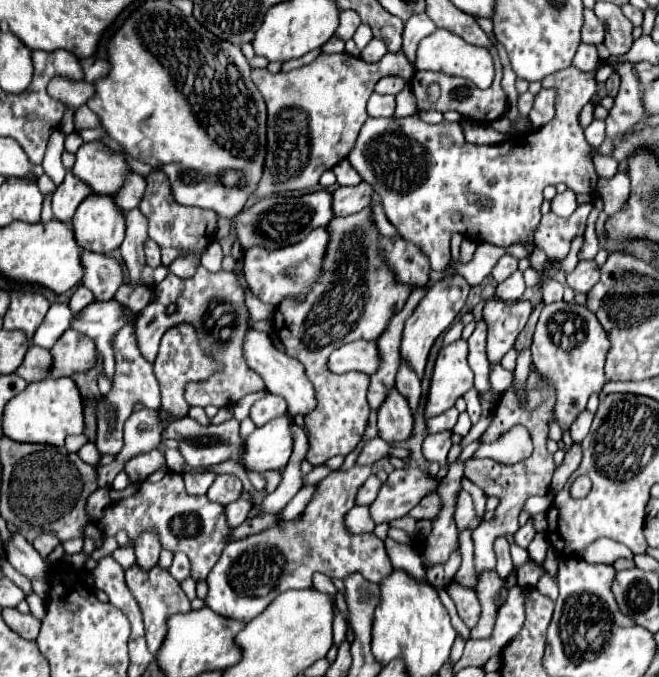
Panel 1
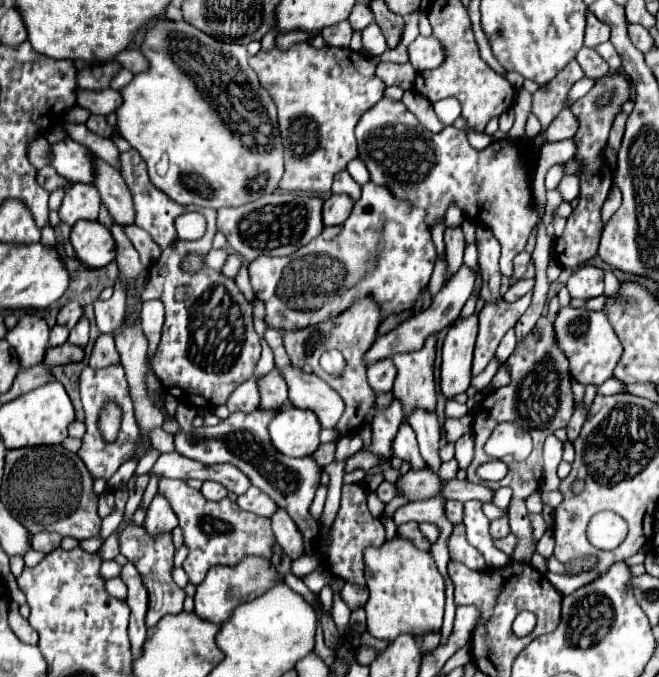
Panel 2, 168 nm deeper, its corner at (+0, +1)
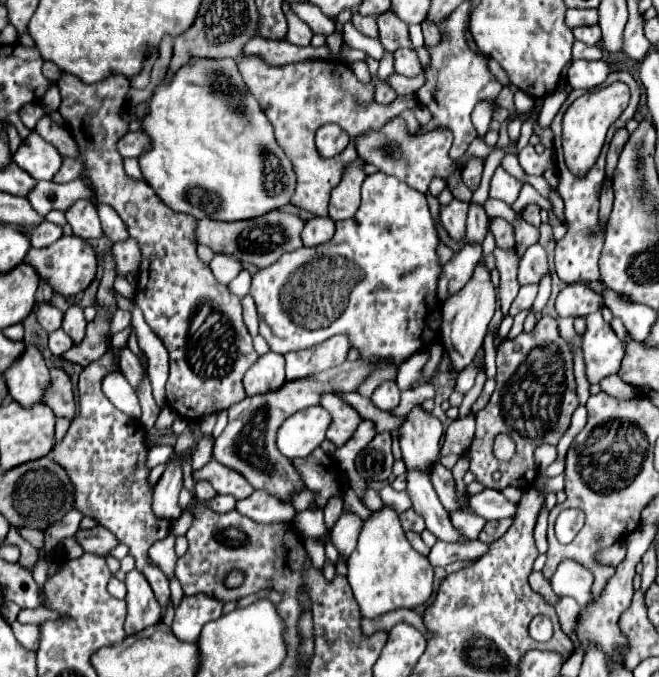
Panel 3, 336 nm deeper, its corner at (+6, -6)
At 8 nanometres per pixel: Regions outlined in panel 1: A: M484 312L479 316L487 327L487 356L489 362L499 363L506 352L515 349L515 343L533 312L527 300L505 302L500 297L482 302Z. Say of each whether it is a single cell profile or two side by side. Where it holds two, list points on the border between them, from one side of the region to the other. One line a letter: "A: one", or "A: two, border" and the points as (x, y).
A: one

